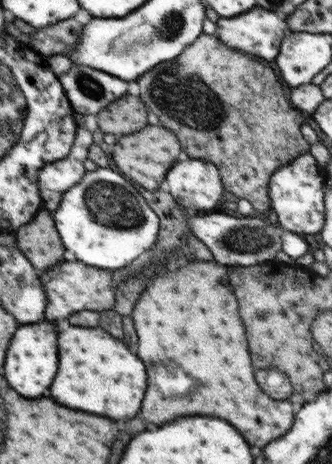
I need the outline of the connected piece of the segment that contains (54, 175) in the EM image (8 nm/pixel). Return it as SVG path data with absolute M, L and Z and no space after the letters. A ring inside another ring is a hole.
M87 122L87 124L77 125L76 138L74 140L73 148L71 152L63 159L54 163L45 164L43 168L39 168L39 174L37 174L37 185L39 185L39 192L43 199L43 208L49 212L53 212L61 202L63 193L79 183L79 181L85 175L86 170L83 167L83 161L88 158L89 147L93 144L93 123Z

